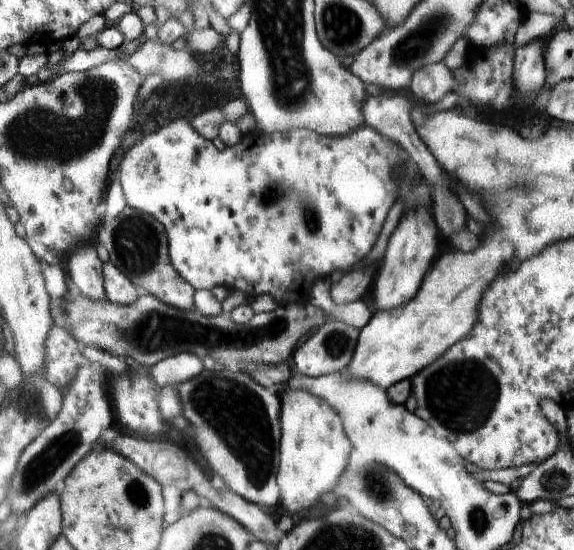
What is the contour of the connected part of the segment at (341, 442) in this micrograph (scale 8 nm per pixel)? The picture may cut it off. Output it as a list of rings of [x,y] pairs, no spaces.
[[[282,389],[283,442],[280,443],[278,484],[283,490],[280,504],[290,513],[314,506],[322,494],[338,486],[350,466],[352,443],[343,427],[343,417],[318,396],[304,390]]]

